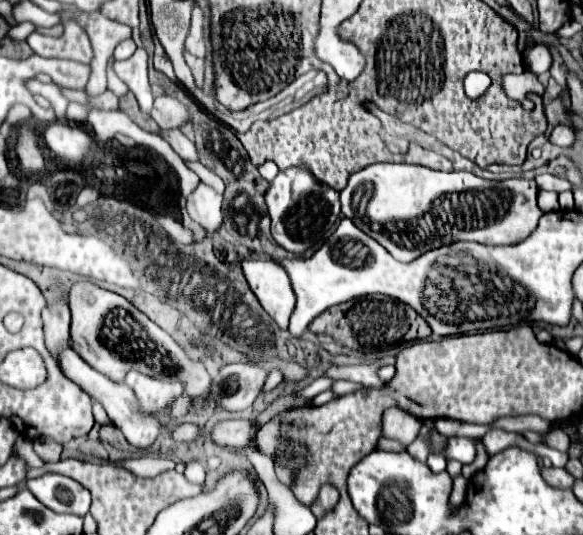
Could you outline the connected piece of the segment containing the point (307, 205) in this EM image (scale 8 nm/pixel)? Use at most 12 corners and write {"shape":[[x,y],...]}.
{"shape":[[301,164],[265,192],[271,234],[293,254],[339,218],[339,192]]}

